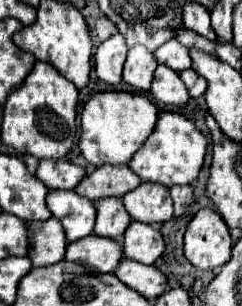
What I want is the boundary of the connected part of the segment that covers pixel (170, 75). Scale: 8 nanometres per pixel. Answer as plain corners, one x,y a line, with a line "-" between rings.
160,64
156,68
156,76
154,76
154,84
150,88
150,94
158,102
174,104
174,106
184,106
190,100
190,94
186,90
180,74
164,64

